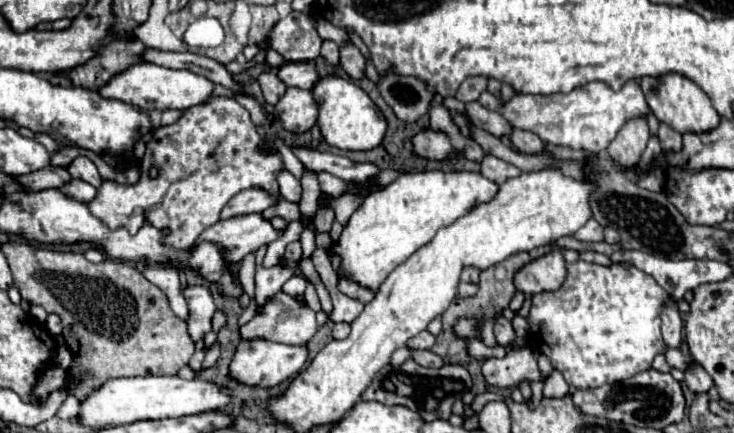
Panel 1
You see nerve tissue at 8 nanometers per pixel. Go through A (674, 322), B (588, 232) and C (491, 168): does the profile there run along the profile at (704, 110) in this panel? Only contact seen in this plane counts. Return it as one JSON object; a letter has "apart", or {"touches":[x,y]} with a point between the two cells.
{"A":"apart","B":"apart","C":"apart"}

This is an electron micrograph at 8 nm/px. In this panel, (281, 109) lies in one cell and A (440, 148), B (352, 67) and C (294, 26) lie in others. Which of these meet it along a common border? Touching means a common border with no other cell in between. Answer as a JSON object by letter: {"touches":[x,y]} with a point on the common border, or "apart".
{"A":"apart","B":"apart","C":"apart"}

